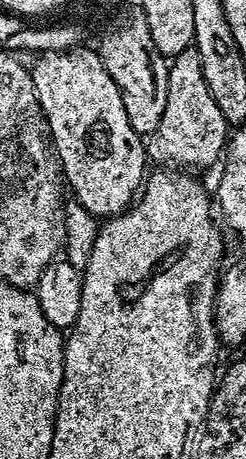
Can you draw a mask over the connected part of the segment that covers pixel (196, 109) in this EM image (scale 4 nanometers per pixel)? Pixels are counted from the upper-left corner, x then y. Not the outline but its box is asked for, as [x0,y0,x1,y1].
[147,47,230,171]

